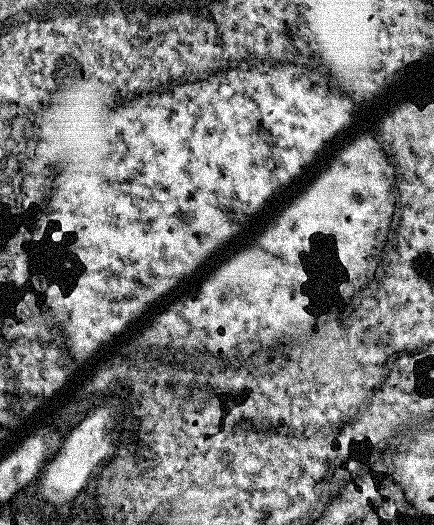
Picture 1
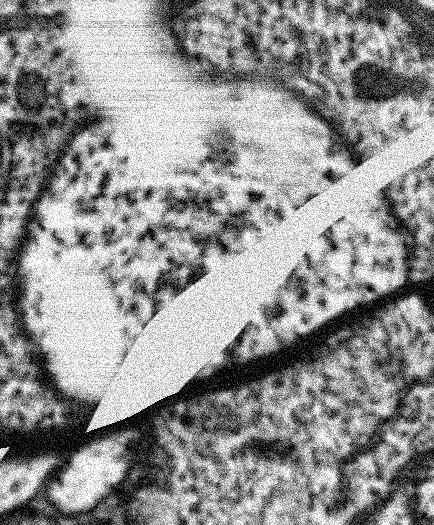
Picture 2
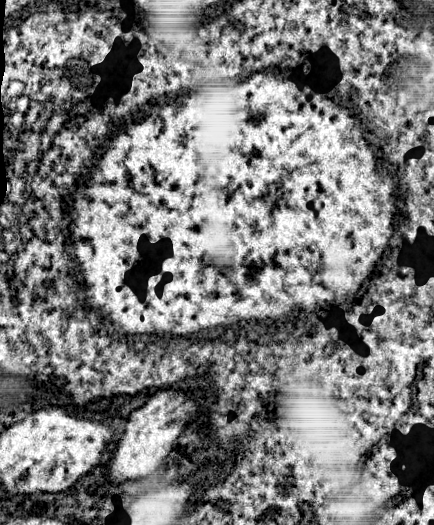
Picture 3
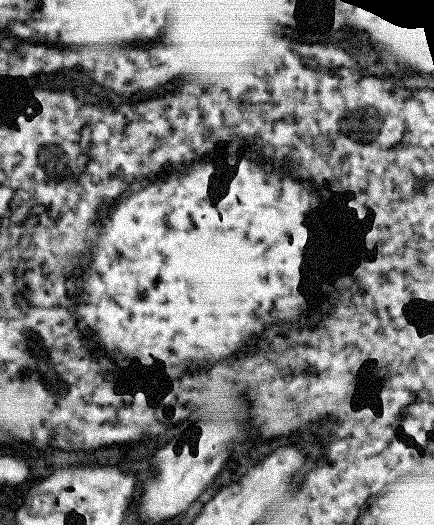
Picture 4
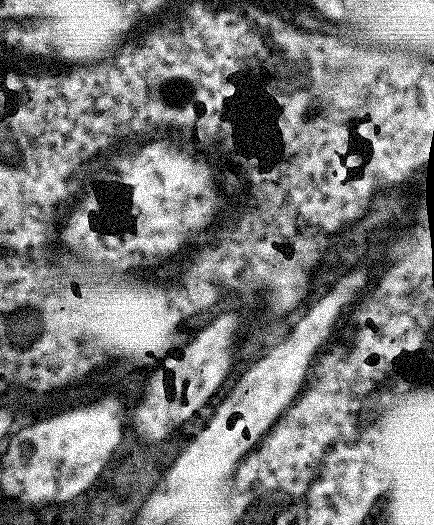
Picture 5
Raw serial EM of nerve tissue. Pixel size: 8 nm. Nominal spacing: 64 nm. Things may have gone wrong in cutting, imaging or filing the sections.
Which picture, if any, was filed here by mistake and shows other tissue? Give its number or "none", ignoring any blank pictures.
none

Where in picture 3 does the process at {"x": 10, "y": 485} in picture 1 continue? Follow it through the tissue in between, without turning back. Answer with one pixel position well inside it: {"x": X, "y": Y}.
{"x": 48, "y": 451}

